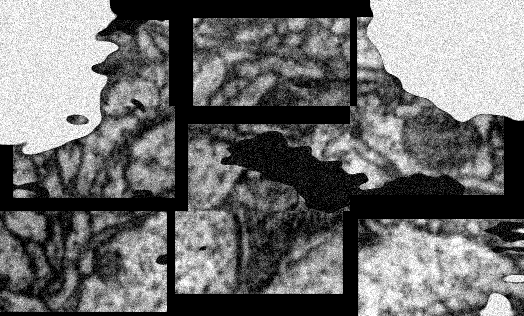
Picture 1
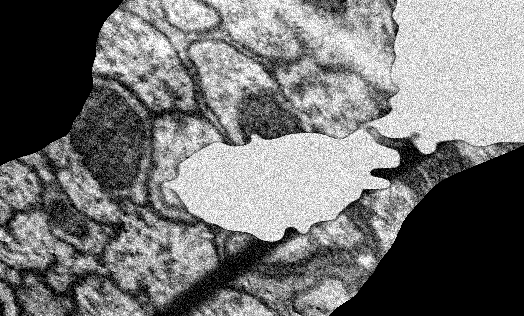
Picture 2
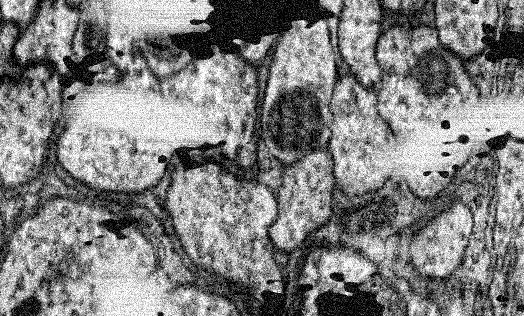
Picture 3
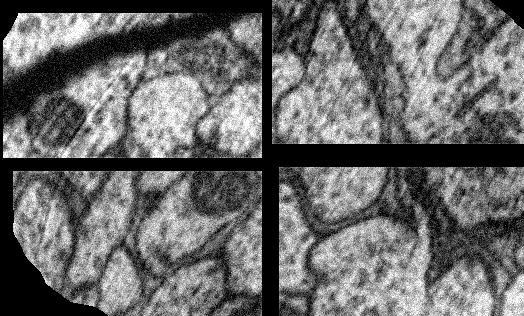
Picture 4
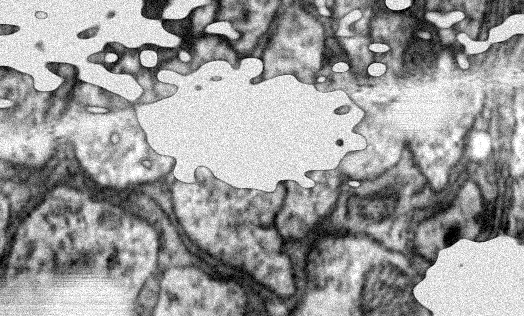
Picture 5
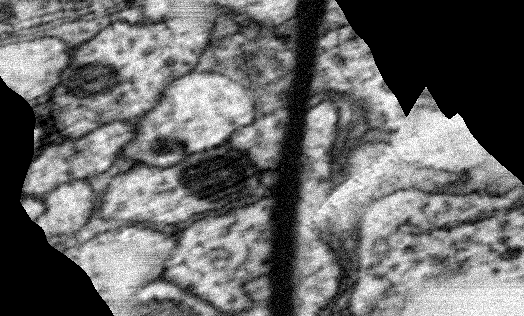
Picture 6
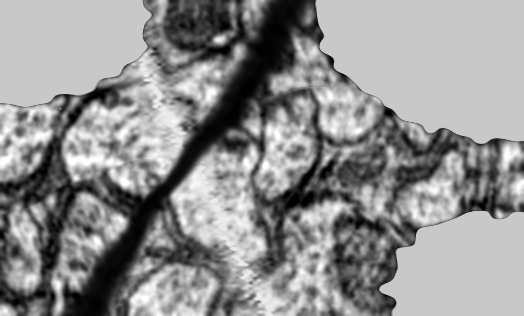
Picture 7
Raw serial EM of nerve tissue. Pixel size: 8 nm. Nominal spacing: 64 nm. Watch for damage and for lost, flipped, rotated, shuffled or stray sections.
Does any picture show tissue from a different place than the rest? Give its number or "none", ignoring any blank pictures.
1

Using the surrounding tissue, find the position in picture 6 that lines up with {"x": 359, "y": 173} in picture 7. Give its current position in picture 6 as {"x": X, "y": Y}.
{"x": 265, "y": 67}

